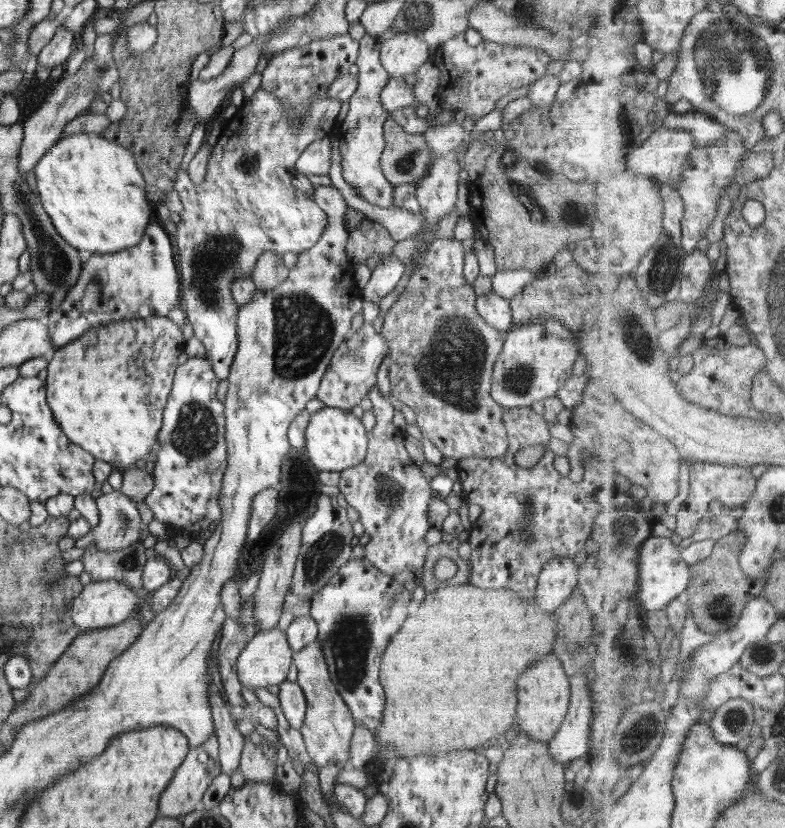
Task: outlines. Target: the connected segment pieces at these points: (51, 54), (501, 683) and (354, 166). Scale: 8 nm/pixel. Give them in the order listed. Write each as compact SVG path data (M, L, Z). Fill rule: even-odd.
M64 25L58 26L51 41L37 56L38 67L52 69L58 64L64 64L70 54L73 54L72 50L77 38L78 36Z
M469 582L460 586L444 583L434 592L426 593L422 604L407 616L402 627L392 636L382 656L380 683L384 687L384 712L381 726L374 732L377 755L443 754L487 746L504 736L516 723L514 678L518 678L530 664L550 654L556 640L554 614L534 604L536 597L534 603L524 602L508 588L485 590Z
M366 34L359 41L357 61L350 66L350 73L357 75L358 88L349 99L350 111L340 128L344 132L344 136L336 136L336 138L340 143L338 144L338 150L342 157L340 166L346 183L356 191L360 198L364 198L365 202L374 206L382 206L382 208L390 208L394 206L394 188L396 186L388 183L379 164L385 148L383 125L390 117L380 101L380 93L382 93L384 85L388 83L389 77L388 71L381 63L380 49L381 44L377 36Z

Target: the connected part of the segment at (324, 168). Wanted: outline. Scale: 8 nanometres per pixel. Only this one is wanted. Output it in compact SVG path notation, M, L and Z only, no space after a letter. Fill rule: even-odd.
M325 136L312 142L297 160L296 173L329 176L332 166L331 137Z

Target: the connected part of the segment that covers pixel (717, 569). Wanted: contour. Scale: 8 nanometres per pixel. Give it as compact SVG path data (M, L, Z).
M734 531L718 541L716 554L693 565L692 573L695 580L687 591L688 604L702 632L722 634L734 629L741 622L740 618L747 605L752 600L765 596L768 578L750 576L742 566L740 555L746 545L748 545L746 536L741 531Z

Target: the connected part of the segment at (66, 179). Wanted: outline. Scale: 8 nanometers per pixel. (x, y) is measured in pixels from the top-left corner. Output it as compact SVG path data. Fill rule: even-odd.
M70 129L38 161L33 172L38 181L40 201L50 215L54 229L78 251L106 255L133 248L142 241L146 227L157 220L154 203L147 199L147 182L136 165L135 157L128 148L116 142L108 141L101 135L76 133Z

